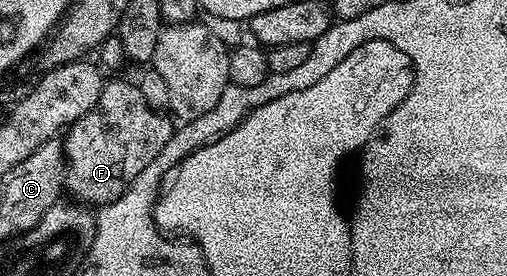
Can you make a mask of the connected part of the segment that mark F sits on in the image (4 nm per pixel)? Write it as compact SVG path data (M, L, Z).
M112 77L105 82L96 107L67 128L62 139L66 160L64 185L67 194L72 194L73 200L84 205L93 205L92 203L103 205L122 197L122 193L126 193L134 177L138 177L138 173L142 173L142 169L146 169L146 165L150 165L150 161L154 161L154 157L162 153L166 141L170 141L174 130L173 120L167 114L146 105L146 97L142 97L140 88L135 82L127 83L124 79L116 78L120 77Z

